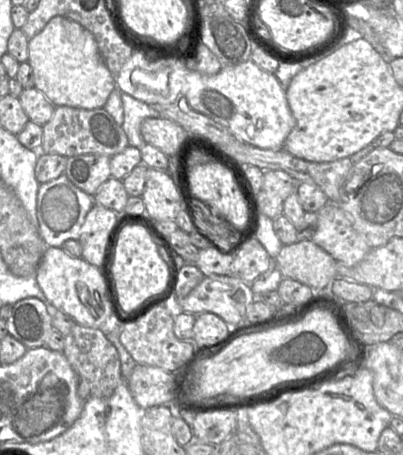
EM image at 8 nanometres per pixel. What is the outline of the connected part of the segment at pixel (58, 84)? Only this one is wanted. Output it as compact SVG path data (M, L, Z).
M55 16L28 43L34 87L56 106L103 108L116 88L115 77L107 68L97 42L82 25L63 16Z

